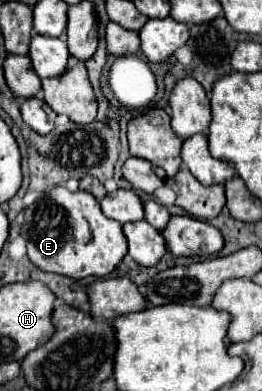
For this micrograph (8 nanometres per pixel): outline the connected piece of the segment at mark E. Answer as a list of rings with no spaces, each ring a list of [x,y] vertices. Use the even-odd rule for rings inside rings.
[[[64,186],[44,192],[32,206],[24,210],[20,234],[28,242],[28,258],[34,266],[74,280],[88,276],[102,278],[110,274],[126,254],[126,236],[122,232],[122,224],[106,218],[90,192],[70,192]]]

